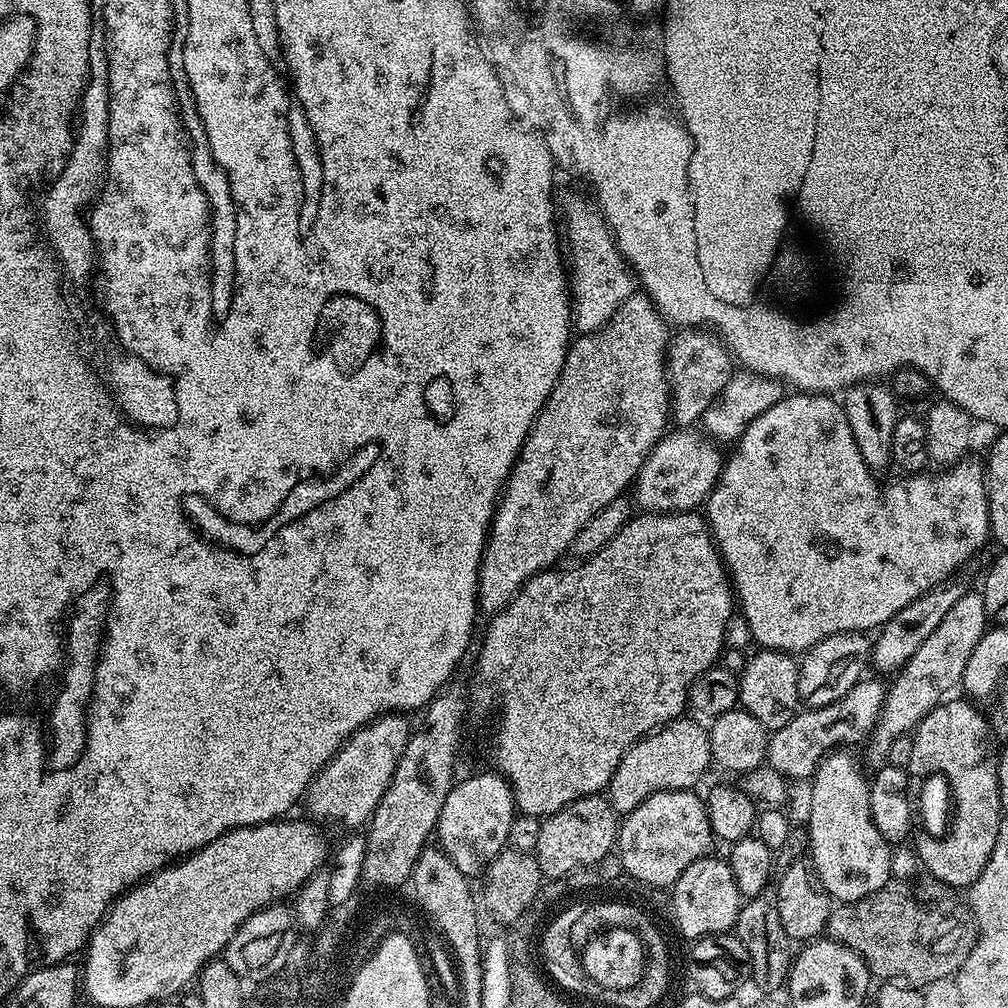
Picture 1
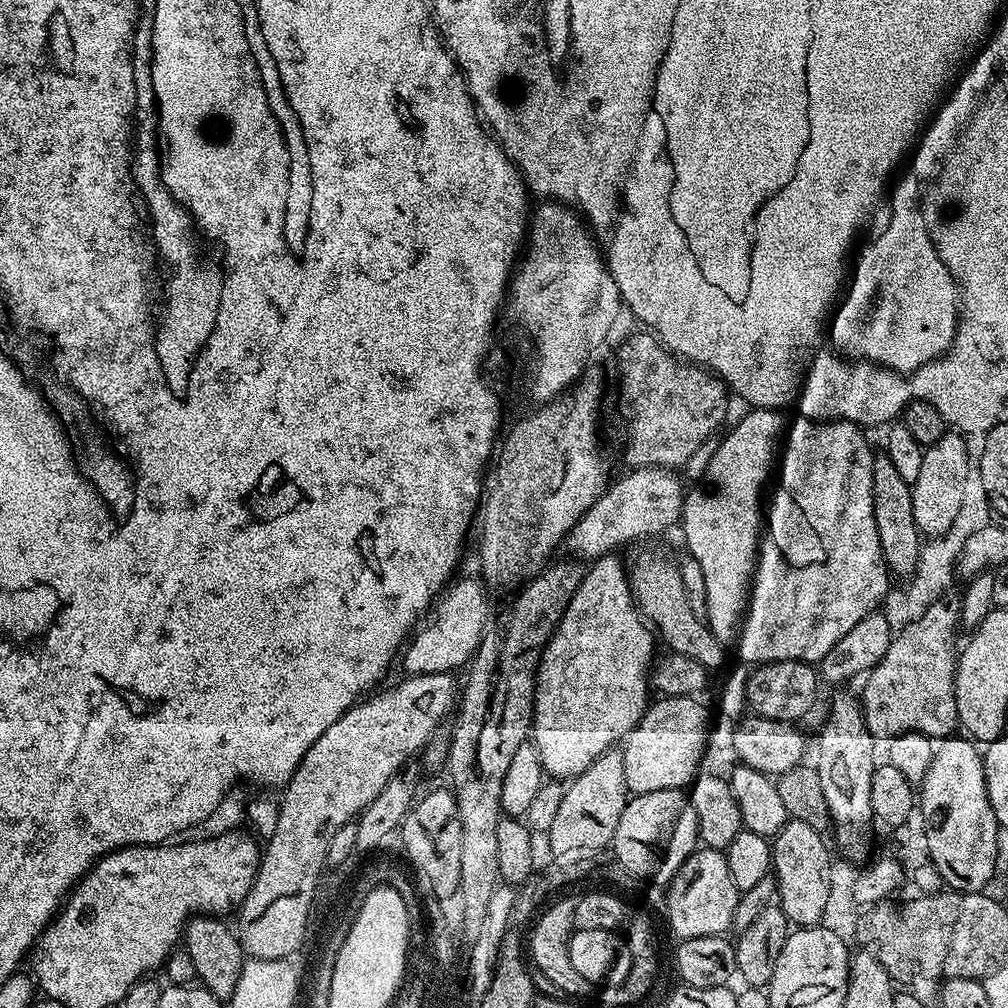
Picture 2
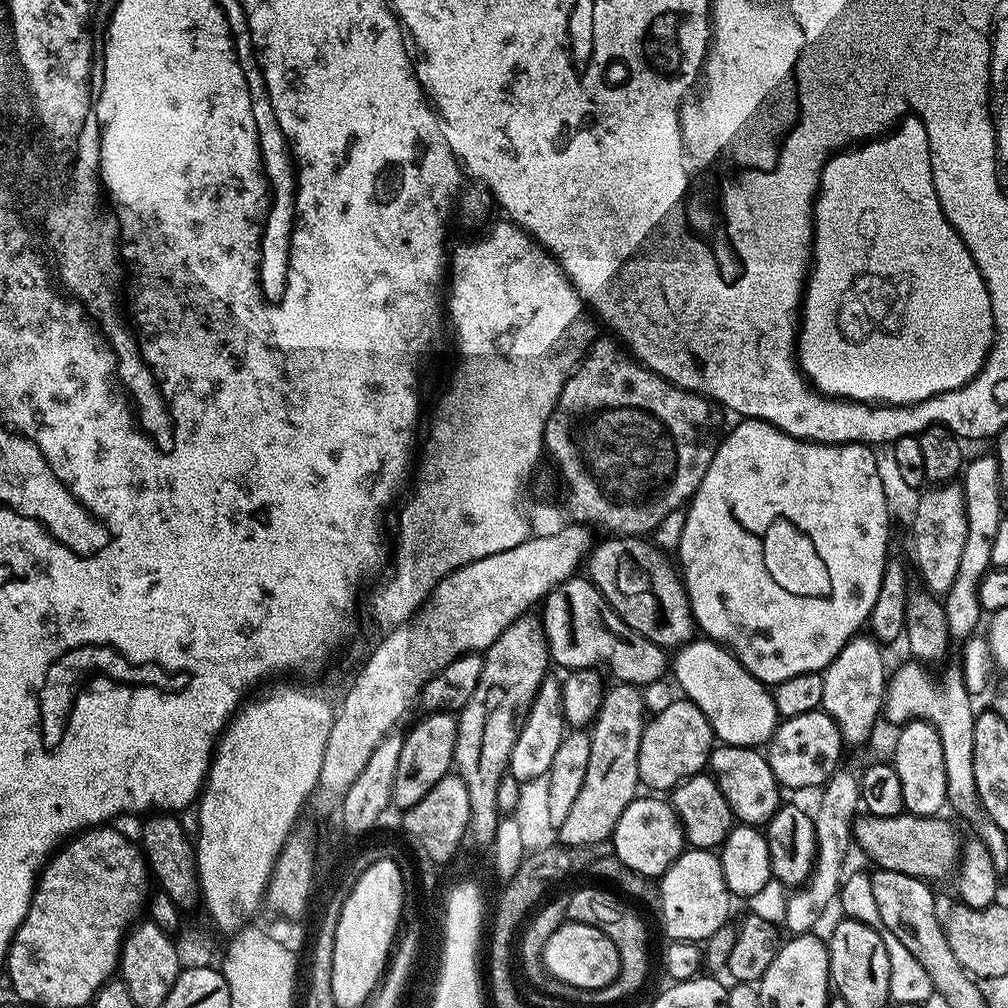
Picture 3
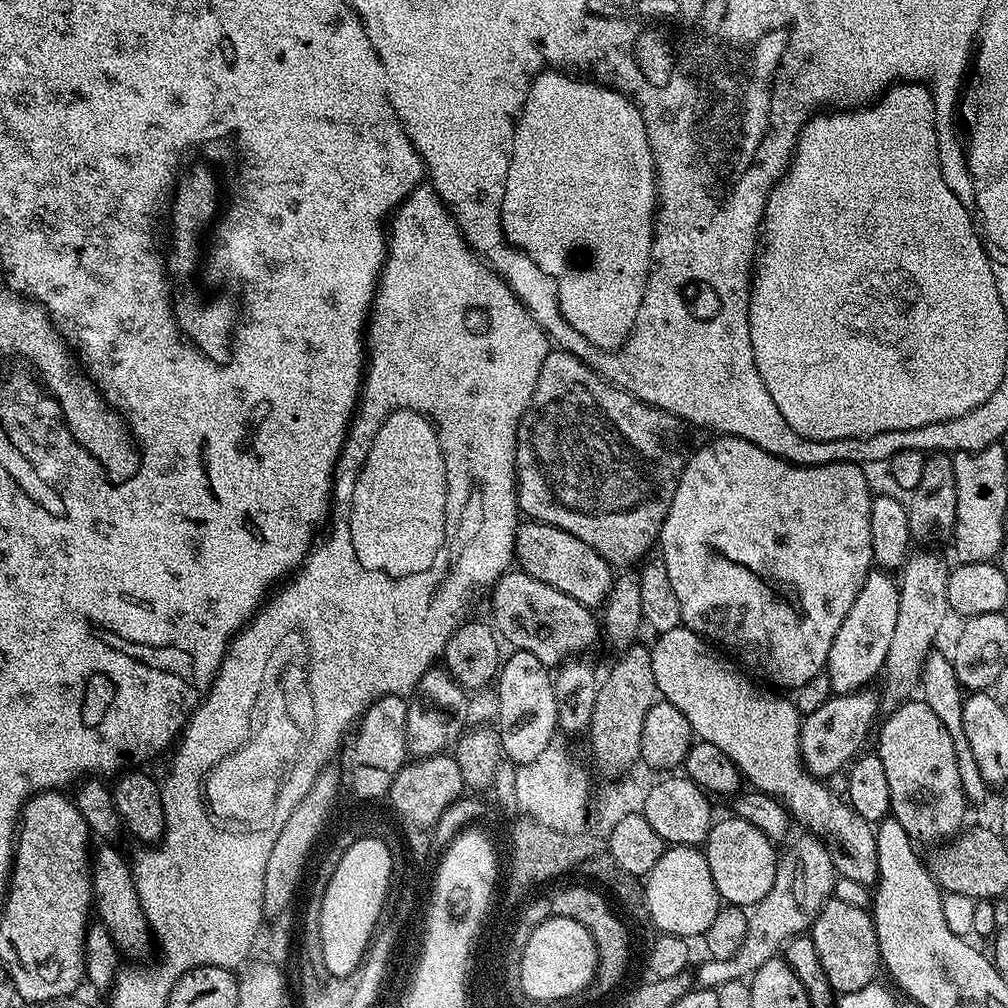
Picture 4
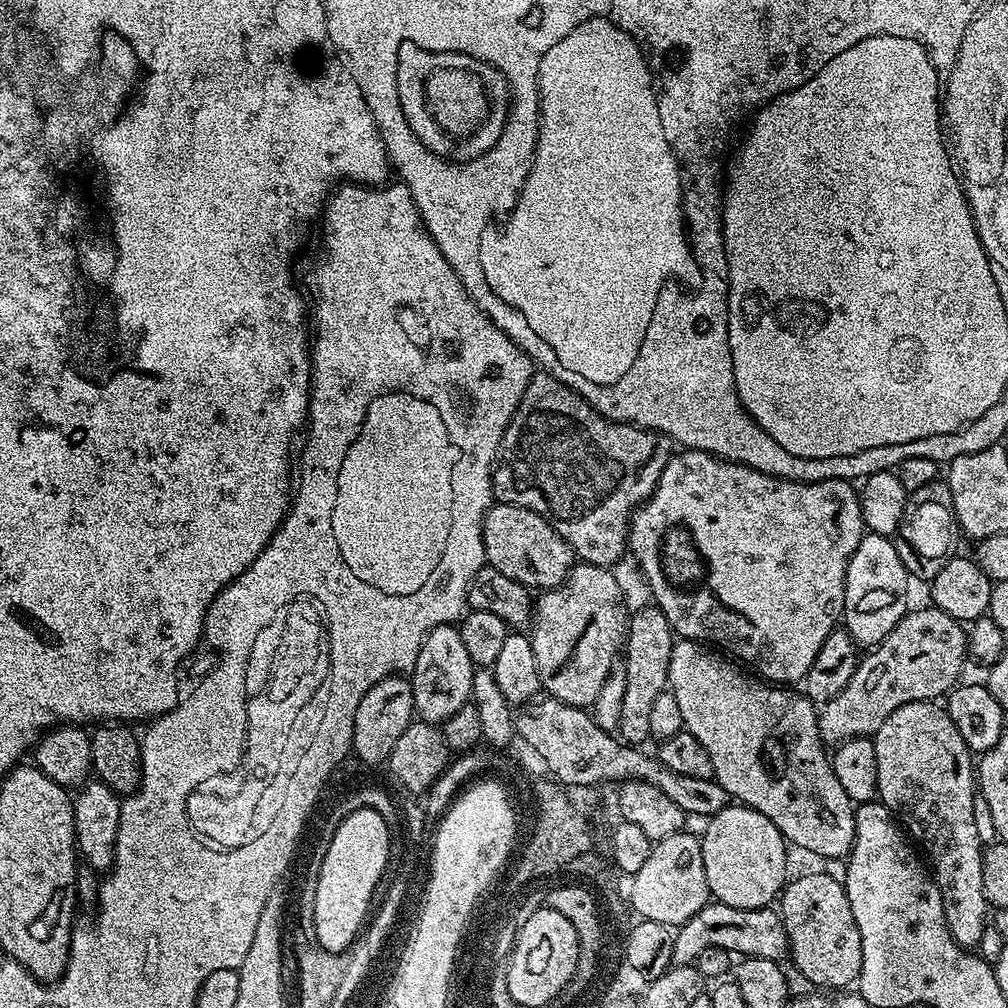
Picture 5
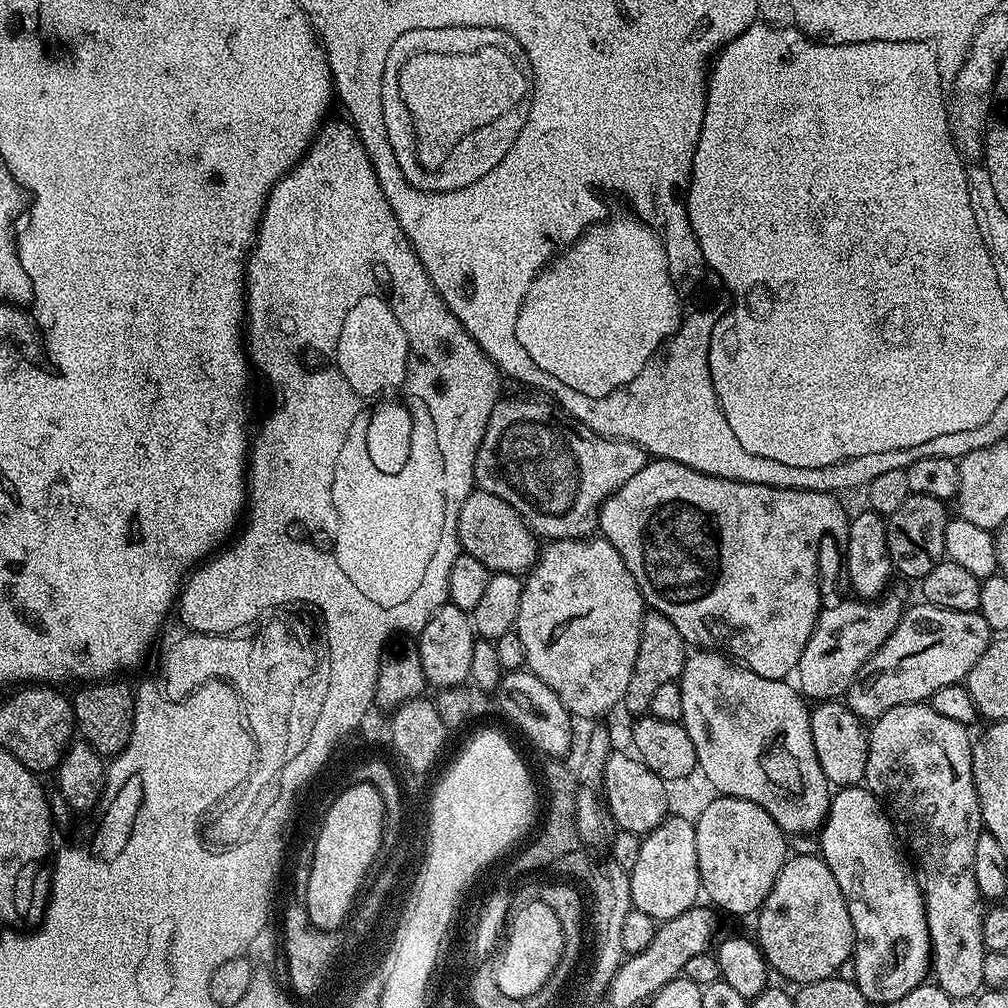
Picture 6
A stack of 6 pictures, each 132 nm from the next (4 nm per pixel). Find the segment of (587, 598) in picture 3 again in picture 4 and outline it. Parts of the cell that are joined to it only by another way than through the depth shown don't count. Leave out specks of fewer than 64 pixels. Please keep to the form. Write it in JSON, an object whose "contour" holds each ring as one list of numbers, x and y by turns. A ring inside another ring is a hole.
{"contour":[[519,570,504,572,495,584,491,585,490,592,492,592,493,616,491,619,494,621,495,631,505,641,508,639,512,643,513,649,534,654,534,658,538,658,538,662,549,666,559,666,577,654,584,654,587,648,595,646,596,639,601,639,602,624,593,609,570,598,570,594,562,594,562,590,554,590,554,586,546,586,546,582,538,582,538,578,534,578,530,574]]}

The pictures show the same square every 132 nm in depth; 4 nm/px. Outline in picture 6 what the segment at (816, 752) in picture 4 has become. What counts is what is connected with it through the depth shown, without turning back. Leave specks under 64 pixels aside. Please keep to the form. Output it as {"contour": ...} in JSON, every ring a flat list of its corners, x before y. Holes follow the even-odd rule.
{"contour":[[919,602,907,609,901,616,898,626,886,638,886,642,858,670,856,681,848,687,846,703,848,709,865,722,877,720,886,710,894,710,894,706,903,704,919,704,931,701,932,695,942,686,959,684,967,681,970,670,978,658,988,649,994,639,991,626,986,618,975,612,951,612,927,602]]}

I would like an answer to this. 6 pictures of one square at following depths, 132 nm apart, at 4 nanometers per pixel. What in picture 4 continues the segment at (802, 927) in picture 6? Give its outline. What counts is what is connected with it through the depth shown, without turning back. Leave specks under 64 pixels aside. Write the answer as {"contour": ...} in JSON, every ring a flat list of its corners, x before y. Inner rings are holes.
{"contour":[[829,898,812,921,810,935,833,993,843,994,860,990,877,979,876,971,879,973,882,968,878,934,871,911,867,907,859,908,848,902]]}

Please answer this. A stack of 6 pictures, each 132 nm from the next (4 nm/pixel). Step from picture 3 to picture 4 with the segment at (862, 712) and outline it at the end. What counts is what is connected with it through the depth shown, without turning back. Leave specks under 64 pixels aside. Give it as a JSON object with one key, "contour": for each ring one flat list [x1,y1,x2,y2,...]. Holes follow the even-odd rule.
{"contour":[[872,570,850,606,850,614,842,618,838,634,830,646,826,665,826,675,832,683,833,693,859,692,867,689,872,679,877,679,886,662,886,653,890,651,890,641,894,639,894,626,898,622,898,598,900,586,895,575,884,570]]}

